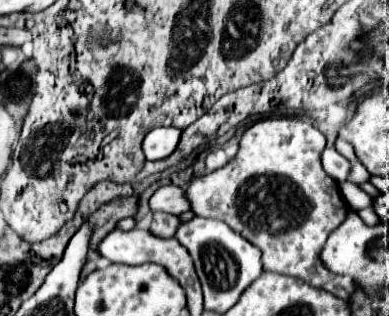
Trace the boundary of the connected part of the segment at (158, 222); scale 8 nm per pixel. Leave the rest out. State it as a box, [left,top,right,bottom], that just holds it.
[150,211,180,237]

